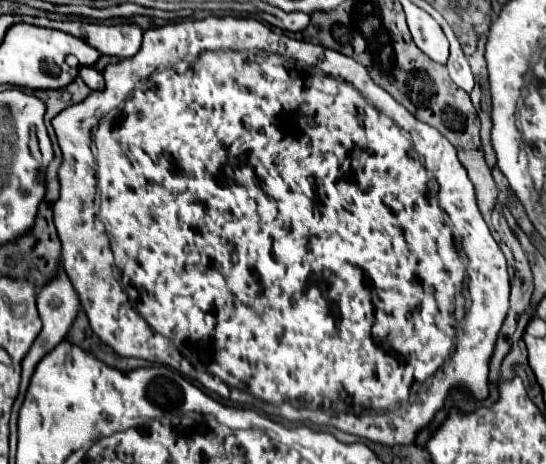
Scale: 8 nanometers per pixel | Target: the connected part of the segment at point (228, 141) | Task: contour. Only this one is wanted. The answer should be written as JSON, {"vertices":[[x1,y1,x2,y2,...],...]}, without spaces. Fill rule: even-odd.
{"vertices":[[209,16,202,20,187,18,143,32,139,52,133,58,105,66,103,78,105,90,91,92,83,102,65,108,53,118,53,128,63,152,63,164,59,168,61,196,53,204,53,218,63,244,63,270,79,294,81,308,93,332,103,344,111,346,119,356,167,364,225,400,251,408,253,396,257,404,263,404,263,412,269,416,279,416,289,422,335,426,385,446,409,446,417,438,417,432,445,406,453,388,467,392,475,400,485,400,489,396,489,360,509,308,511,284,505,256,499,246,491,248,491,244,497,242,475,204,473,184,463,164,457,160,455,148,435,128,413,118,403,105,376,85,367,68,337,51,275,34,269,26,253,18],[93,140,97,148,95,158,91,152],[423,158,425,168,437,176,439,184,435,184,433,176,423,168],[453,228,461,234,467,264,463,264,455,246],[113,264,117,270,117,286,113,286],[473,272,475,284,469,284],[467,290,473,300,469,308,465,308],[431,378,433,384,425,390,425,382]]}

